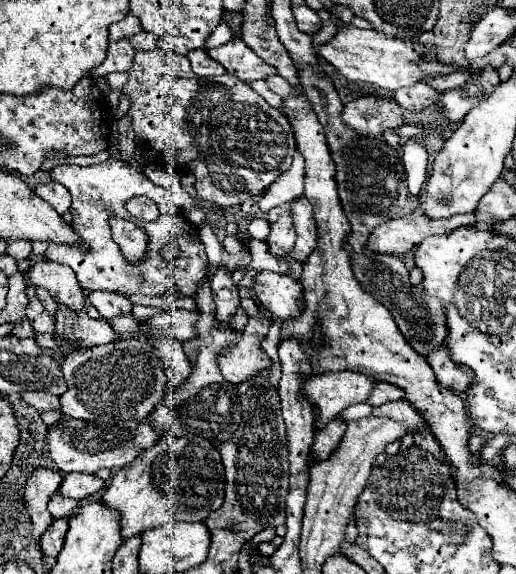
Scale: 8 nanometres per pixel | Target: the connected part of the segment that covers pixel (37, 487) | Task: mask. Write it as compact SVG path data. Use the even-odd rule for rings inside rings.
M35 470L25 486L25 502L29 506L33 522L31 536L35 542L39 542L43 532L53 522L47 504L51 496L59 490L59 486L61 486L61 476L55 470Z

